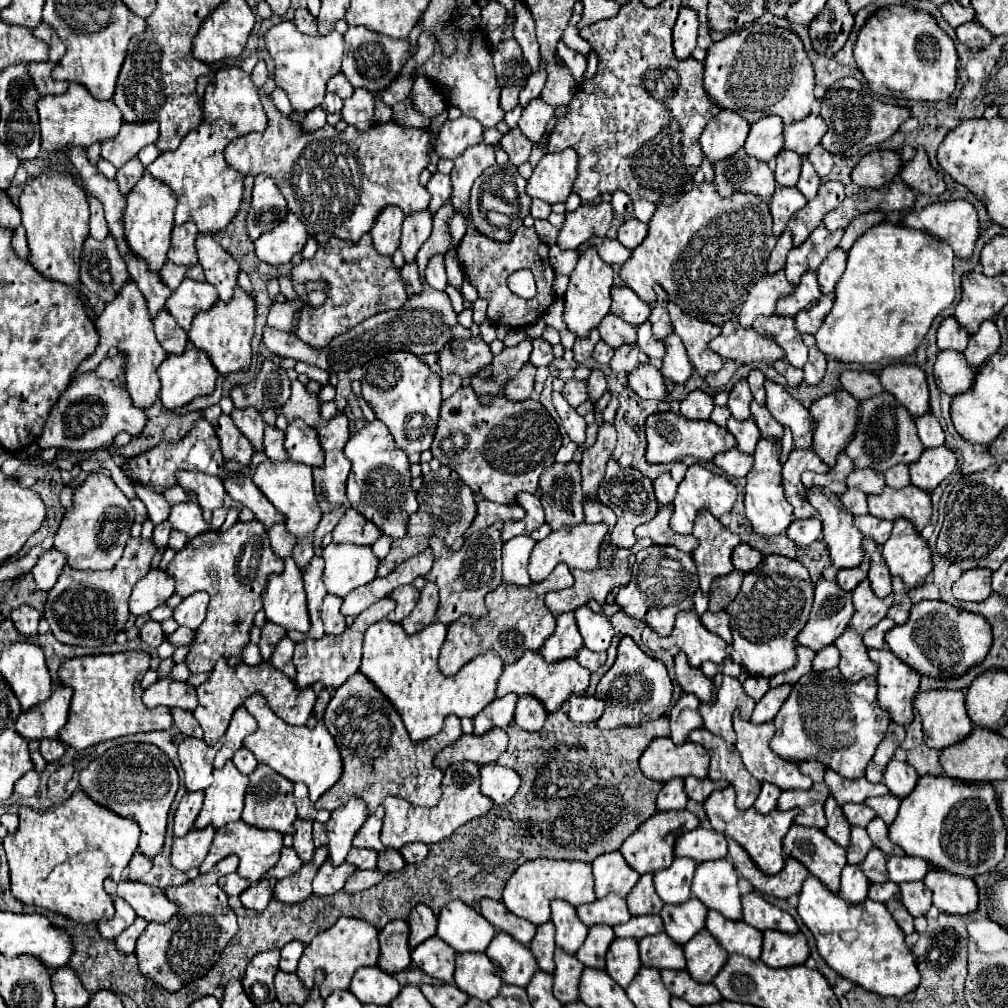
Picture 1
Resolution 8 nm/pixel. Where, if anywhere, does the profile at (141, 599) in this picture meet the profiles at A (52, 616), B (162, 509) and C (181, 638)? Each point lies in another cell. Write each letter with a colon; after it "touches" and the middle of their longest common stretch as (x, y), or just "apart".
A: touches (132, 590)
B: apart
C: apart

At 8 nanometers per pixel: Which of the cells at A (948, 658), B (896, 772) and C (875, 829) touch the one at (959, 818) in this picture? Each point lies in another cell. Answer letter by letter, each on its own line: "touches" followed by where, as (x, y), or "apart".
A: apart
B: touches (912, 790)
C: touches (889, 837)

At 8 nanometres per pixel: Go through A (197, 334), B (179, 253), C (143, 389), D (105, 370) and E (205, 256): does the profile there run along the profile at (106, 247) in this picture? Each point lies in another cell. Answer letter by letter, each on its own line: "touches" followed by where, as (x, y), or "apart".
A: apart
B: apart
C: touches (118, 294)
D: apart
E: apart

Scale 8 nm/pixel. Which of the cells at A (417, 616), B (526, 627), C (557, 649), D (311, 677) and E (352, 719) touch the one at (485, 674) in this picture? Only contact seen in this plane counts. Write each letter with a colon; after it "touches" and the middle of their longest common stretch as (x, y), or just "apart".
A: touches (417, 631)
B: touches (465, 663)
C: apart
D: touches (363, 639)
E: touches (400, 715)

